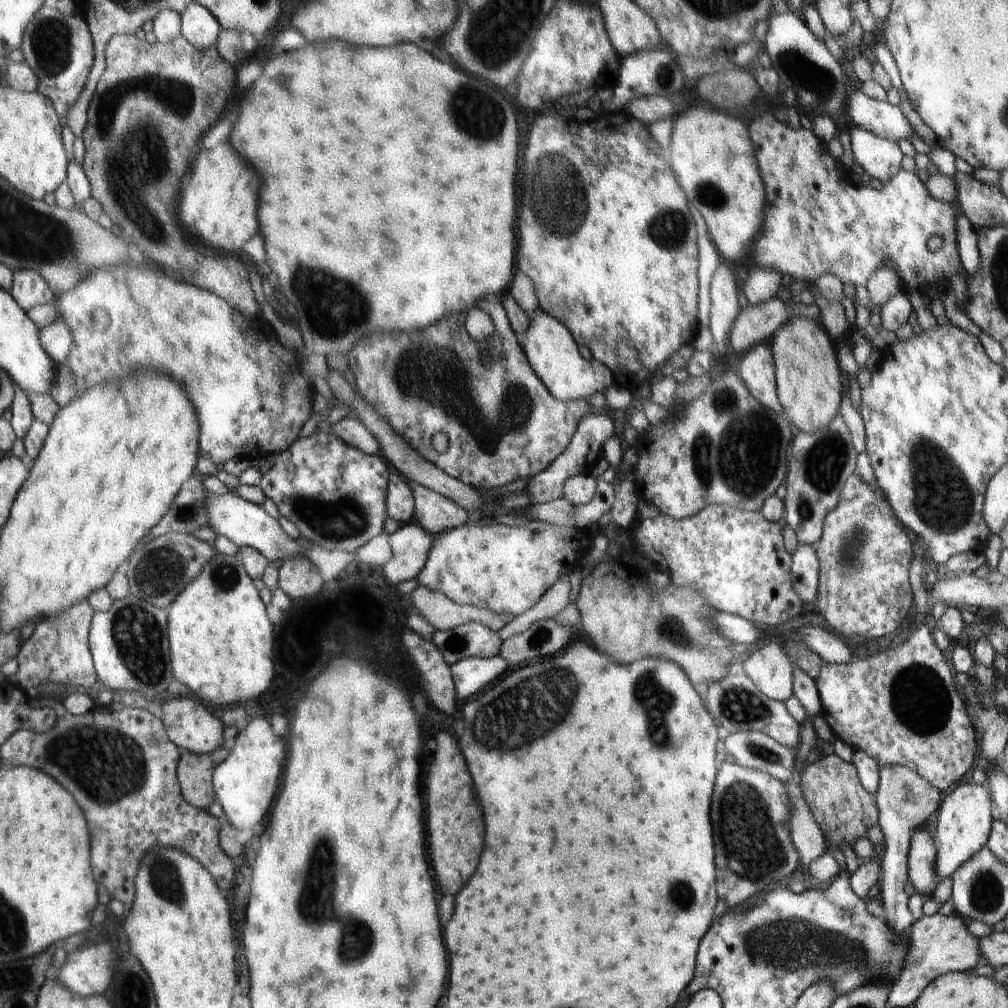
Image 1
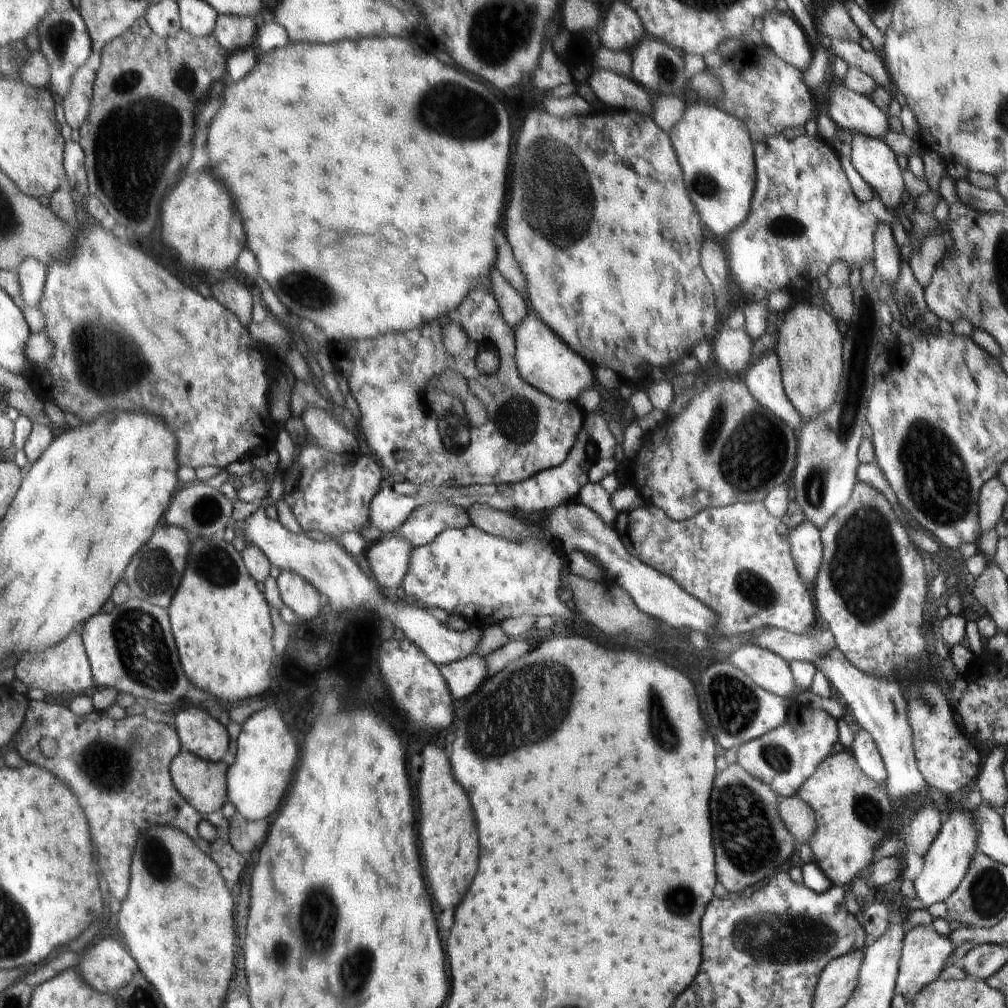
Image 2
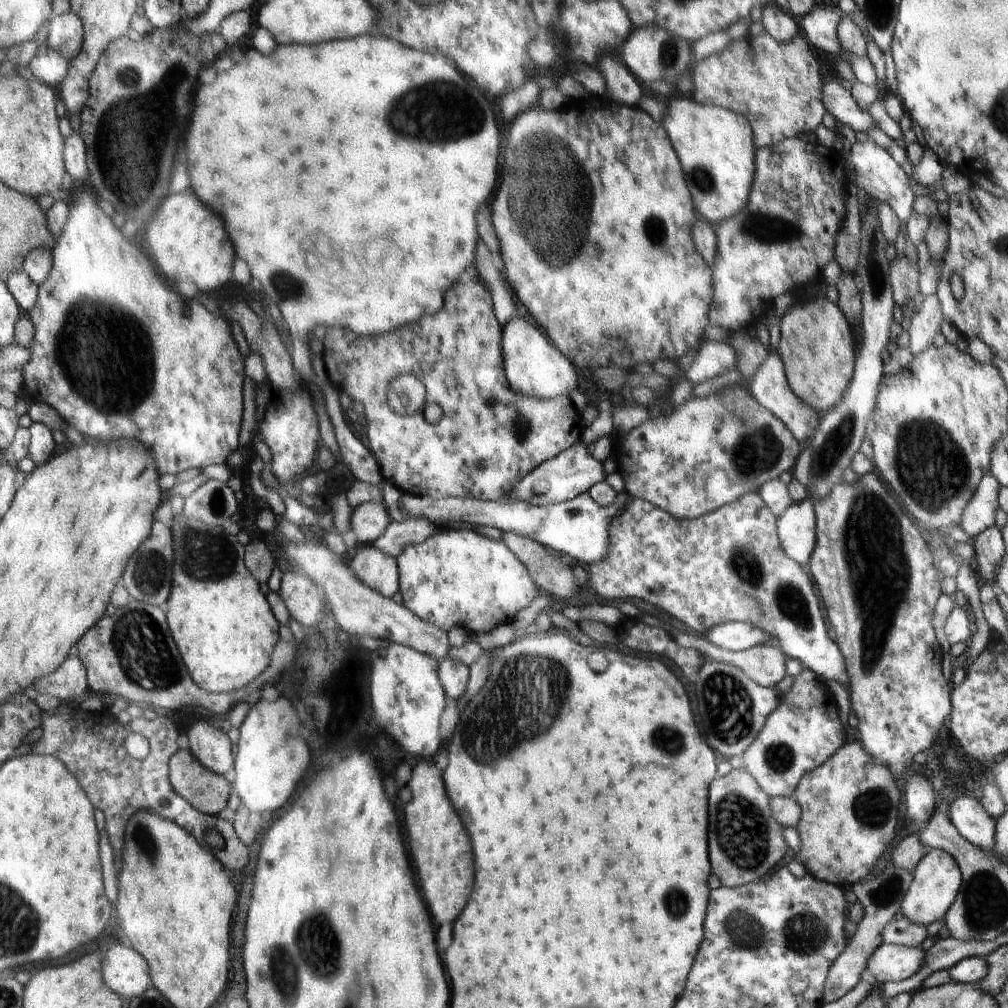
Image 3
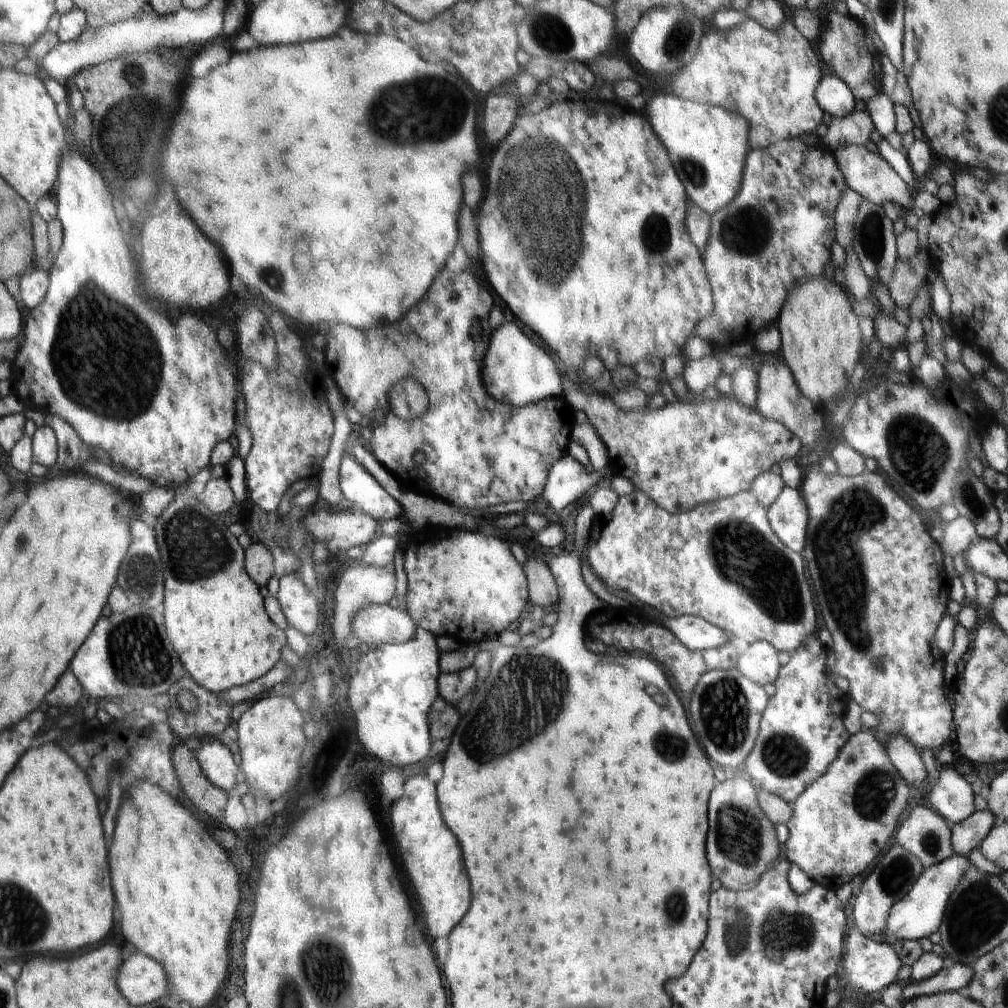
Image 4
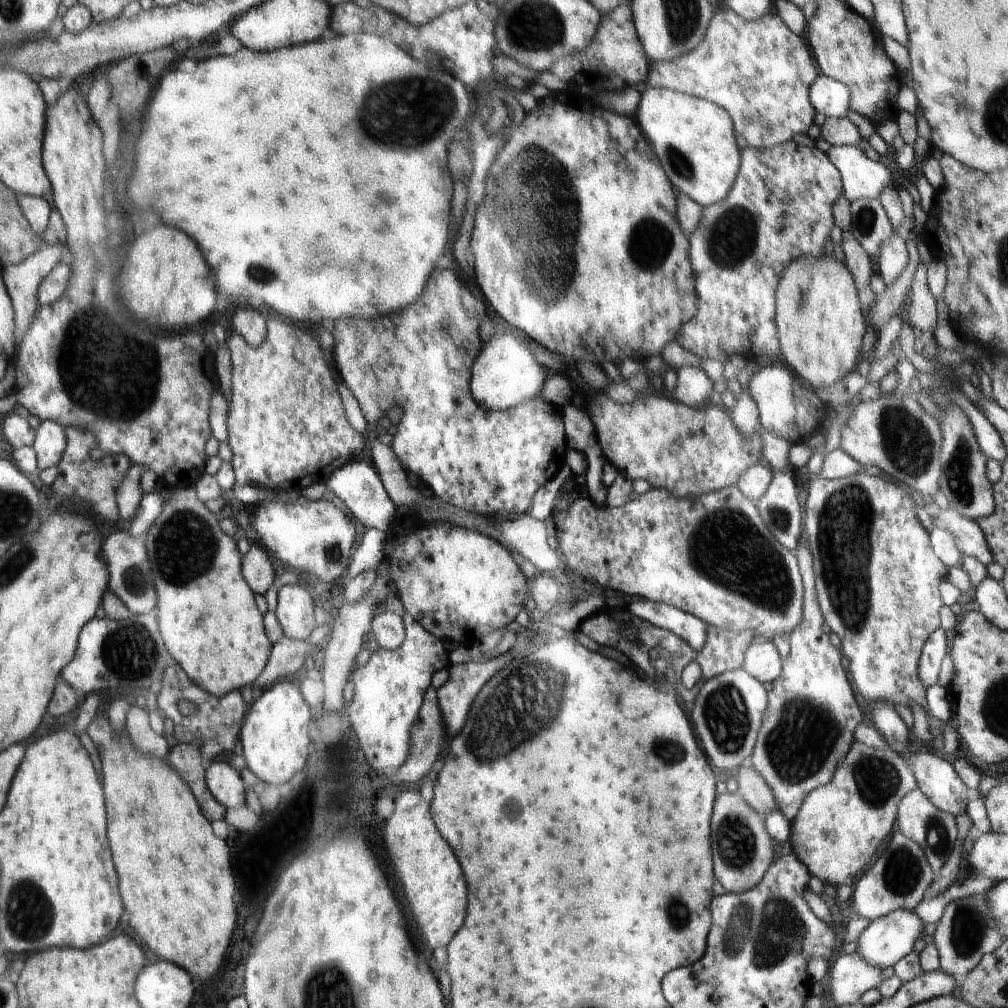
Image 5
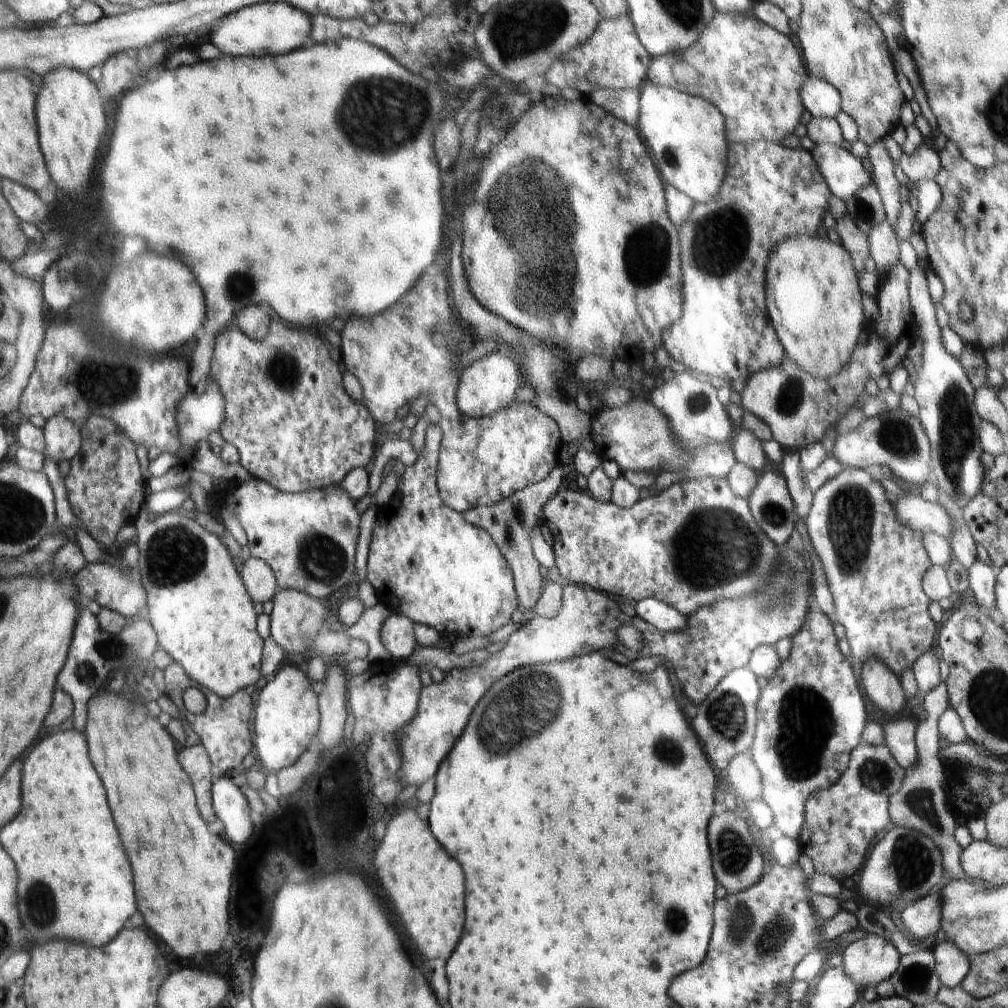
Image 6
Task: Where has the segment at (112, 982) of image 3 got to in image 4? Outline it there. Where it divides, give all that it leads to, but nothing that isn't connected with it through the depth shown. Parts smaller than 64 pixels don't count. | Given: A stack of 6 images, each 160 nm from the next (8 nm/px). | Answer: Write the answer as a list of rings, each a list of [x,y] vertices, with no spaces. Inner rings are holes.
[[[132,954],[124,974],[120,974],[120,990],[128,994],[132,1006],[150,1004],[162,996],[168,996],[168,978],[164,968],[142,954]]]

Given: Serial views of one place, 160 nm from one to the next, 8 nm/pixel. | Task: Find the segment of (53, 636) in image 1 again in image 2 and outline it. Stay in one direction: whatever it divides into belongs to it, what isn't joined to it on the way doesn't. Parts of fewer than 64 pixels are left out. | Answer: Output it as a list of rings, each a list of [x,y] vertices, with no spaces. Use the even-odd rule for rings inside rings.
[[[81,631],[71,633],[56,650],[46,650],[42,654],[26,654],[16,664],[16,678],[22,680],[28,688],[38,689],[47,694],[85,694],[94,685],[90,659],[87,657]]]

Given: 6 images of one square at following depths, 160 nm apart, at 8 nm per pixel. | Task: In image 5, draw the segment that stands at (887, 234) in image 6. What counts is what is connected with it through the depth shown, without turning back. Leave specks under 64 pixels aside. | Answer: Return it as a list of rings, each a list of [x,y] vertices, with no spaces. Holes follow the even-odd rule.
[[[893,234],[882,244],[879,257],[875,259],[875,272],[878,272],[888,285],[893,283],[910,262],[910,244],[898,234]]]

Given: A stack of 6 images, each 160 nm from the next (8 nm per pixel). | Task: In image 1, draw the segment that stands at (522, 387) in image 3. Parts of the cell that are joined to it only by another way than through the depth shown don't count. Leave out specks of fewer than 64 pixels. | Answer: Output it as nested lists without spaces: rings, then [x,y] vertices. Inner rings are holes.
[[[541,308],[530,317],[523,350],[536,376],[542,380],[552,397],[560,402],[579,399],[588,402],[596,392],[603,393],[614,385],[610,370],[595,359],[586,360],[580,354],[568,328]]]

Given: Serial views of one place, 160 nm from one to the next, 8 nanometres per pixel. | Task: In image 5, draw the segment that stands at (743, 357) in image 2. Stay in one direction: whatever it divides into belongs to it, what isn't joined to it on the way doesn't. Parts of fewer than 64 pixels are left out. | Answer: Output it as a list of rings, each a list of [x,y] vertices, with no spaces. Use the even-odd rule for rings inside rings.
[[[700,366],[681,367],[676,370],[677,380],[672,398],[690,408],[702,408],[712,392],[713,382]]]

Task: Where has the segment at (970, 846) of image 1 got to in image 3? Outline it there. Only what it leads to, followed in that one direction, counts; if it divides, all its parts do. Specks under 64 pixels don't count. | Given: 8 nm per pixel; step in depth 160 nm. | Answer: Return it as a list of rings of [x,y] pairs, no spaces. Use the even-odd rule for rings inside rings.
[[[936,848],[924,855],[913,873],[915,874],[913,881],[901,901],[900,914],[917,925],[927,927],[945,918],[945,914],[952,906],[955,896],[962,886],[961,870],[950,854]]]

